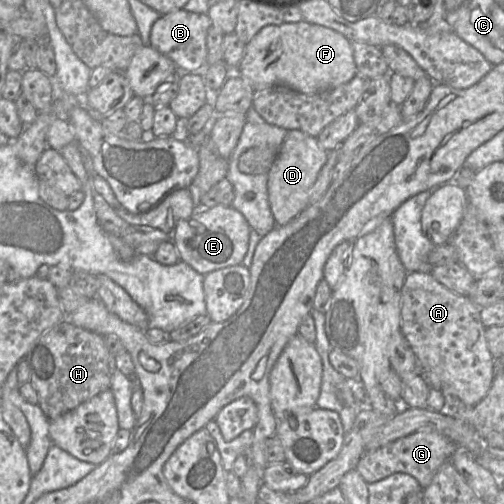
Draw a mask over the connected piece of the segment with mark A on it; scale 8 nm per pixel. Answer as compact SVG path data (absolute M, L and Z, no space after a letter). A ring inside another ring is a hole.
M408 272L404 285L402 287L402 295L401 295L401 332L404 335L406 341L409 343L411 349L413 350L418 364L419 364L419 374L421 371L431 371L438 375L440 381L442 383L441 391L445 395L445 404L446 397L452 396L457 398L464 406L470 407L479 403L489 392L492 381L495 376L495 359L492 357L485 337L485 330L481 317L480 310L473 301L468 296L457 295L453 291L450 291L440 282L438 282L430 273L423 272Z

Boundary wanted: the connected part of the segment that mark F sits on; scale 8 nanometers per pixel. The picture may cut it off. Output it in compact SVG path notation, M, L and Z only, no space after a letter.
M304 21L267 25L246 44L244 56L237 69L232 70L245 78L255 90L271 85L285 85L303 94L317 94L336 88L352 80L357 74L352 42L339 32Z

